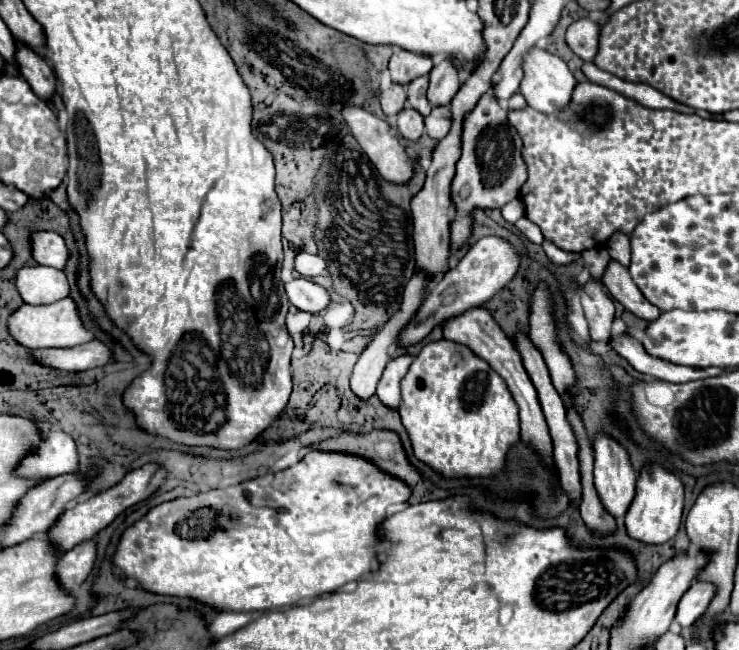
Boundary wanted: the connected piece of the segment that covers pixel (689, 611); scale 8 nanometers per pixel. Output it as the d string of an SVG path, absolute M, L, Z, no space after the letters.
M693 582L693 586L679 600L677 614L675 614L675 626L679 626L679 628L691 626L707 610L713 594L715 594L713 584Z

